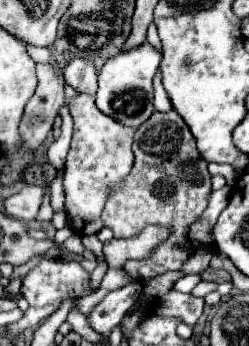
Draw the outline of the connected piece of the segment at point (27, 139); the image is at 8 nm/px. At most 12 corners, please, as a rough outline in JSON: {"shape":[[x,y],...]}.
{"shape":[[37,64],[39,86],[19,126],[33,150],[67,102],[61,66]]}

